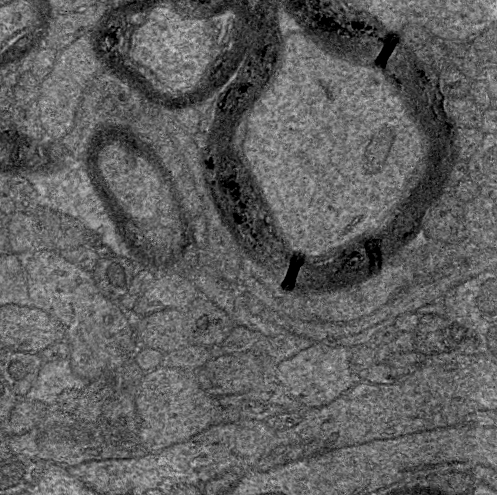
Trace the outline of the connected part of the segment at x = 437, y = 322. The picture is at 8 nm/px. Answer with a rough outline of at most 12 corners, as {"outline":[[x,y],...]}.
{"outline":[[420,316],[412,334],[425,356],[450,352],[464,338],[456,324]]}

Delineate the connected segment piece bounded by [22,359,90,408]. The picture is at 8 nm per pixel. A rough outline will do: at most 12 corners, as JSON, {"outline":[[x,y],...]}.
{"outline":[[69,359],[44,362],[22,398],[56,407],[65,390],[90,381],[73,373]]}

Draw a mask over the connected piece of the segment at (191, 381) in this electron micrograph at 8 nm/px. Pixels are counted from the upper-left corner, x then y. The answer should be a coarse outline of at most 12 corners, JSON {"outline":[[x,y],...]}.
{"outline":[[194,370],[142,376],[136,439],[148,453],[215,425]]}

